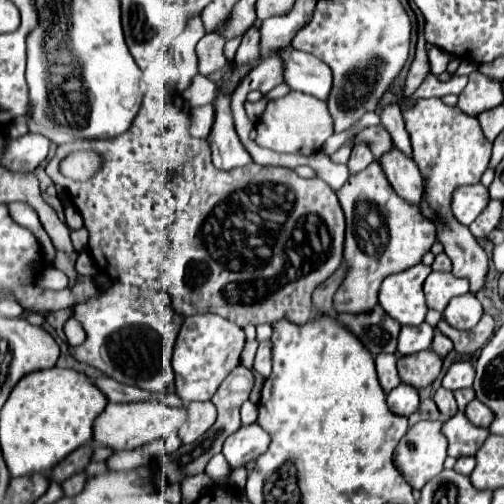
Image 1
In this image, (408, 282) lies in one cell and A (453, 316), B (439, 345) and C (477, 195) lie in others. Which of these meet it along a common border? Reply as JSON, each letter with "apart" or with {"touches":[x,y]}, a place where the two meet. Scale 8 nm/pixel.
{"A":"apart","B":"apart","C":"apart"}

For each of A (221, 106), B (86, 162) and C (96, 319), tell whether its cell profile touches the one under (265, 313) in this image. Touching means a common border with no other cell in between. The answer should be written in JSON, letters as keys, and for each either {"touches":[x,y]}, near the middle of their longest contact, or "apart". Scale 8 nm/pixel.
{"A":{"touches":[219,168]},"B":{"touches":[87,178]},"C":{"touches":[125,286]}}

